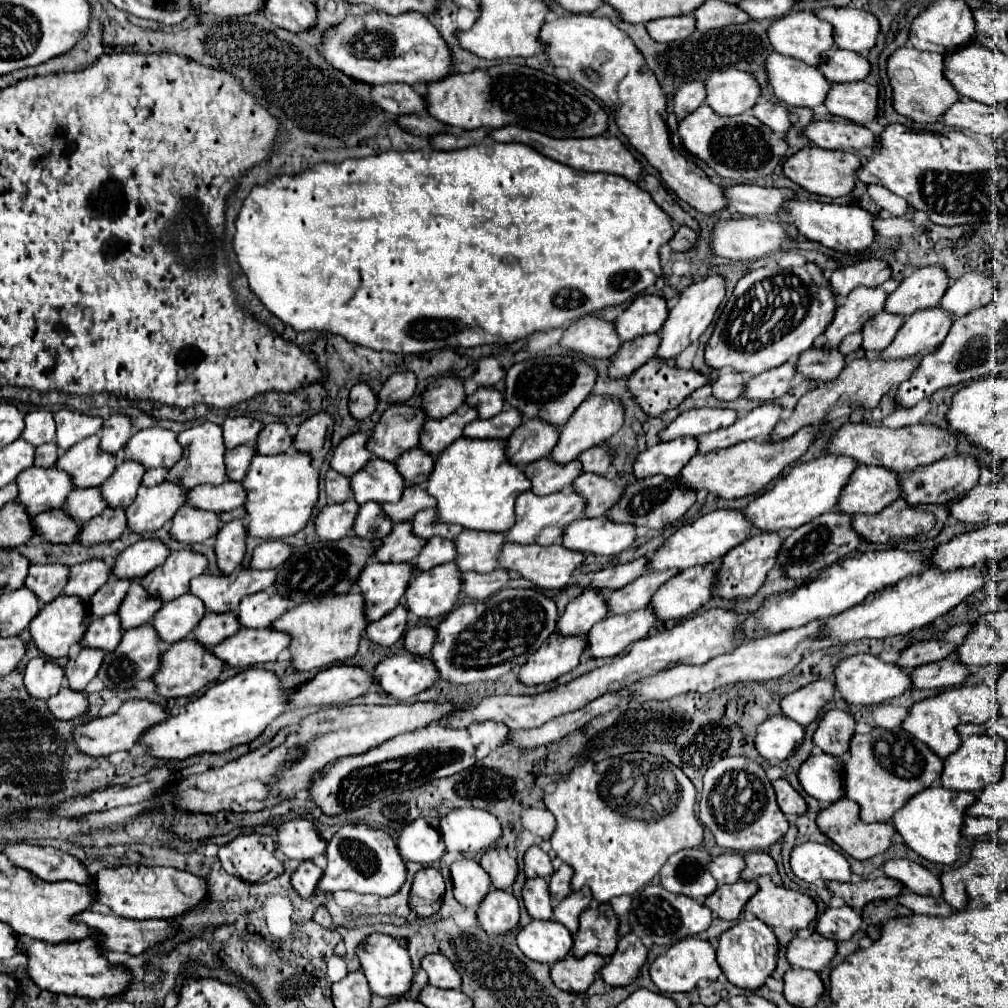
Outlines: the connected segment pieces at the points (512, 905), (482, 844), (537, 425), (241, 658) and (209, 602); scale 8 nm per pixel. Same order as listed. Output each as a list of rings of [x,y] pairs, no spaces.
[[[490,890],[476,910],[478,924],[486,934],[506,934],[520,920],[518,900],[506,890]]]
[[[456,808],[456,810],[448,812],[446,816],[440,816],[438,830],[446,844],[446,850],[450,850],[450,852],[486,850],[486,848],[494,846],[496,838],[502,834],[500,822],[492,814],[488,814],[486,810],[480,810],[480,808]]]
[[[528,418],[512,432],[506,444],[506,454],[510,462],[530,464],[534,460],[550,456],[556,446],[560,430],[542,418]]]
[[[242,628],[234,636],[222,640],[212,648],[212,652],[234,668],[250,668],[256,664],[274,662],[282,650],[292,642],[292,636],[280,630],[262,628]]]
[[[240,568],[234,578],[202,574],[190,582],[190,592],[204,602],[208,612],[236,612],[244,596],[270,588],[274,580],[274,570]]]

